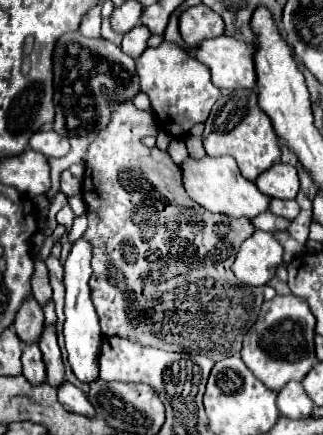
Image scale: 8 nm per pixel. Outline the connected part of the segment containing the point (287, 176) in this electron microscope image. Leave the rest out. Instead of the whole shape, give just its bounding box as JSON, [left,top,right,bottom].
[255,162,299,198]

